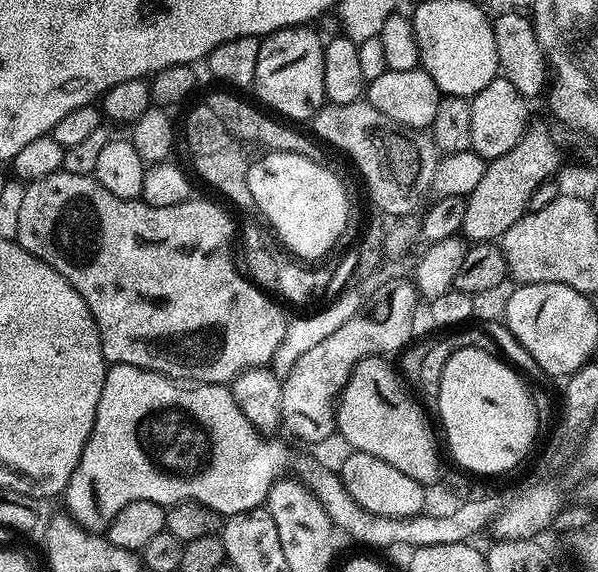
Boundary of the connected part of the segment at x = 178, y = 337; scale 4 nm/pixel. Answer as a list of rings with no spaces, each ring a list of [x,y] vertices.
[[[61,171],[48,174],[48,178],[29,181],[25,185],[24,202],[20,206],[20,230],[16,243],[24,250],[28,250],[28,254],[40,258],[40,262],[52,266],[52,270],[59,272],[74,287],[76,294],[84,298],[98,327],[107,365],[127,364],[149,372],[159,372],[161,376],[169,376],[171,380],[179,382],[226,386],[249,368],[264,368],[269,365],[276,350],[280,350],[280,344],[284,342],[288,316],[282,313],[281,303],[271,299],[263,289],[247,279],[240,271],[236,263],[236,224],[234,228],[229,214],[221,208],[223,207],[221,203],[218,204],[213,204],[210,200],[191,198],[176,206],[148,206],[140,198],[125,200],[116,198],[116,194],[108,194],[108,190],[104,190],[104,186],[100,186],[100,182],[93,176]]]

